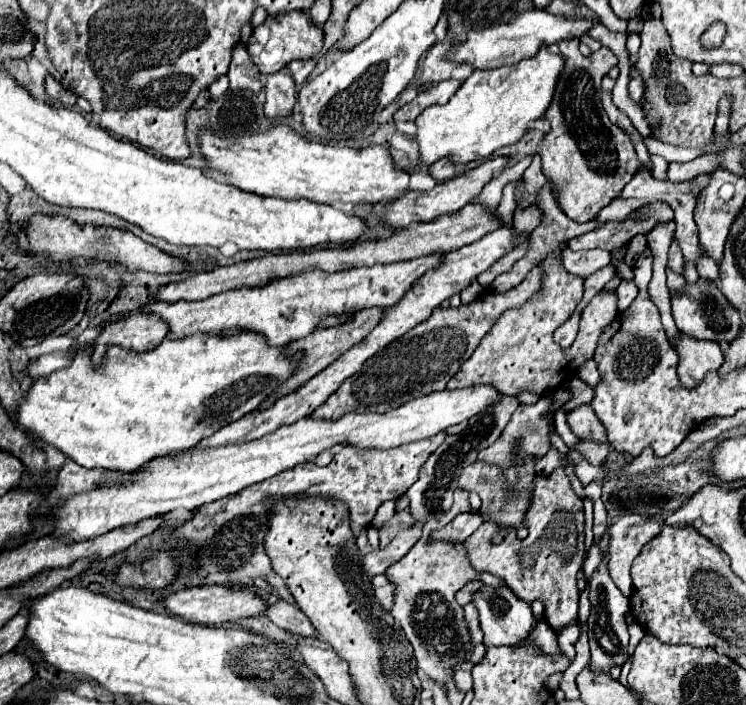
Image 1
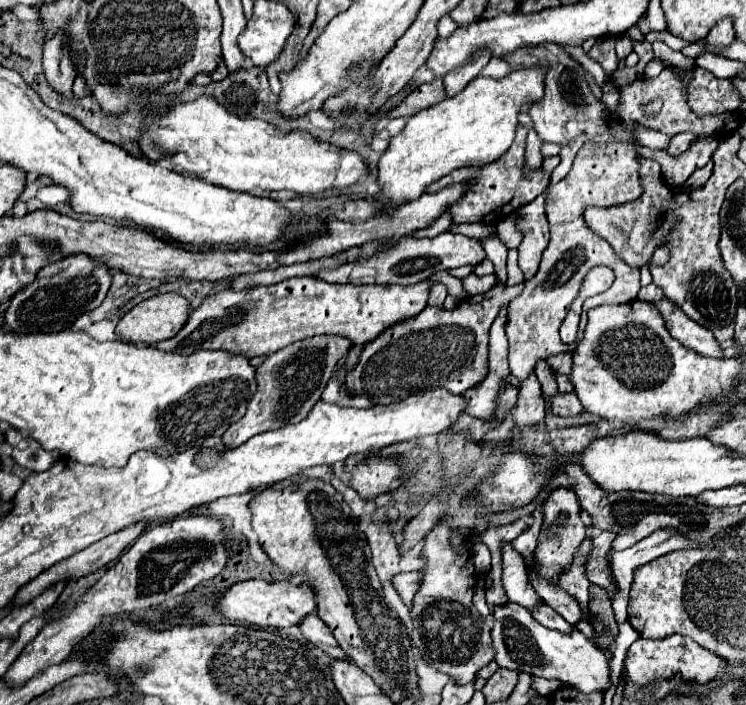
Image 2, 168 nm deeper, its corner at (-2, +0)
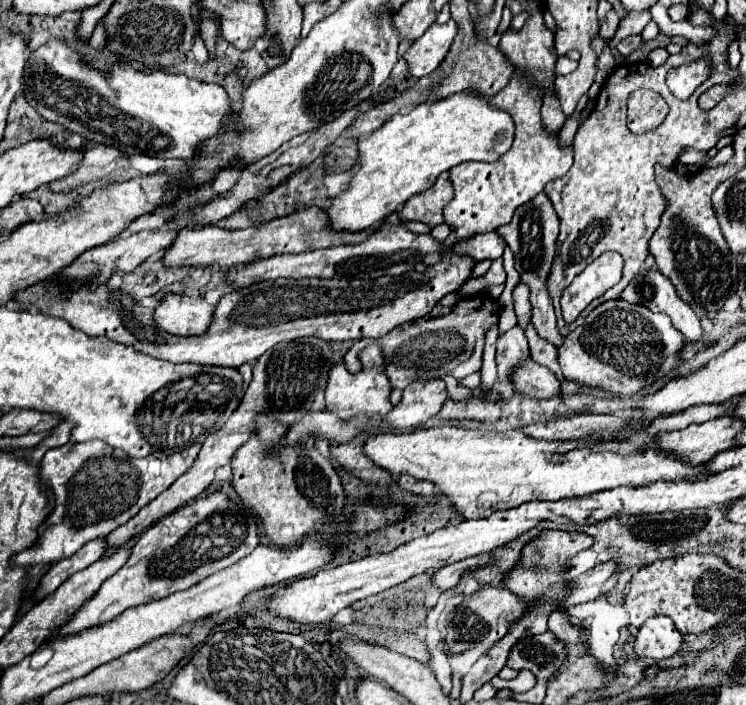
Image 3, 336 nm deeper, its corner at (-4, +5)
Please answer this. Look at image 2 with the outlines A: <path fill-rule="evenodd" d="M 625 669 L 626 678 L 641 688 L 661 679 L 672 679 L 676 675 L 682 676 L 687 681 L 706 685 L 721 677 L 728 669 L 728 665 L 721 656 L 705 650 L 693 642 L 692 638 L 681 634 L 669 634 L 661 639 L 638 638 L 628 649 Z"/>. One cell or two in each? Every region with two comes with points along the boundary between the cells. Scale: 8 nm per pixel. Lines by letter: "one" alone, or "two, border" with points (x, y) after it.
A: one

